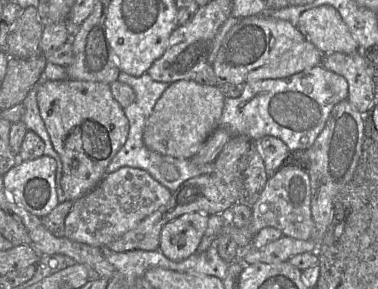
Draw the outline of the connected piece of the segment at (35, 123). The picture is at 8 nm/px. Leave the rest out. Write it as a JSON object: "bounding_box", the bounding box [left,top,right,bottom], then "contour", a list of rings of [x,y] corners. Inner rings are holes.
{"bounding_box":[22,85,68,203],"contour":[[[37,85],[32,87],[22,102],[24,106],[24,114],[22,122],[29,131],[36,133],[44,142],[44,154],[52,157],[56,162],[55,188],[57,200],[59,203],[68,200],[67,196],[61,188],[61,172],[62,162],[59,154],[55,151],[50,141],[49,135],[45,129],[44,122],[41,118],[37,103]]]}

